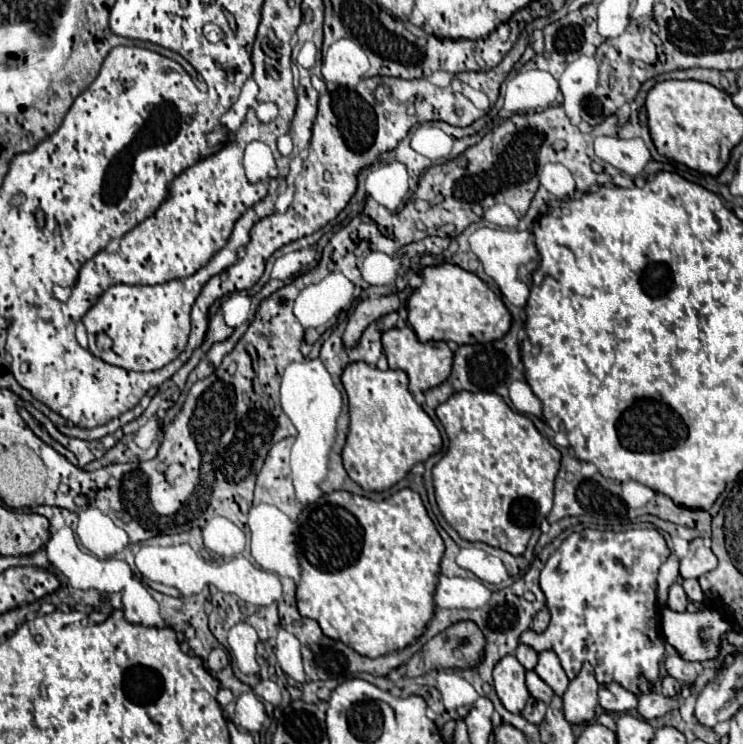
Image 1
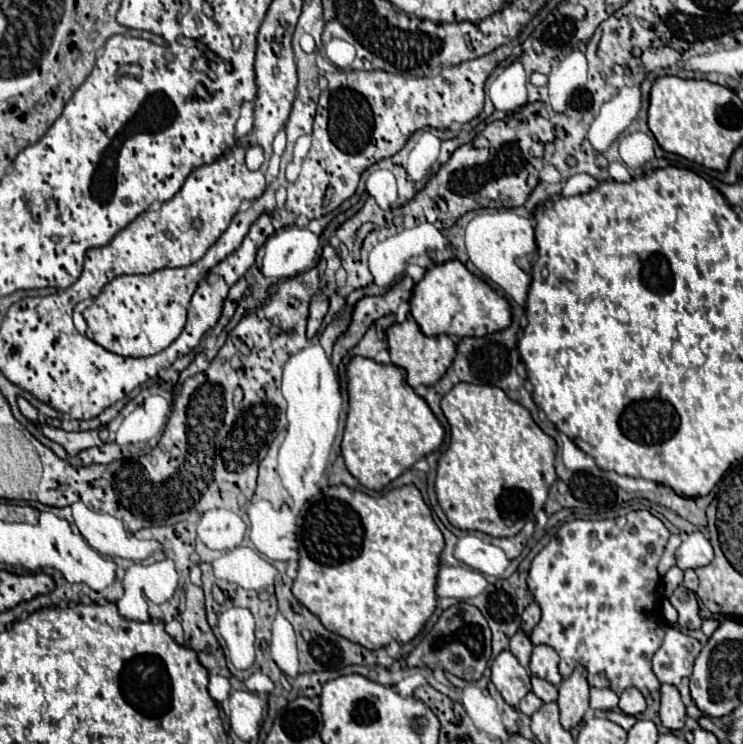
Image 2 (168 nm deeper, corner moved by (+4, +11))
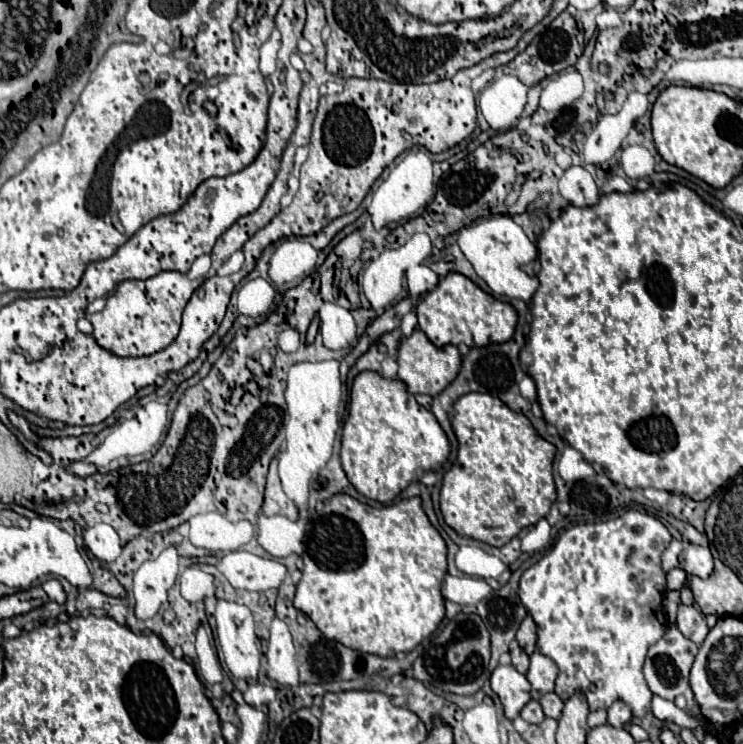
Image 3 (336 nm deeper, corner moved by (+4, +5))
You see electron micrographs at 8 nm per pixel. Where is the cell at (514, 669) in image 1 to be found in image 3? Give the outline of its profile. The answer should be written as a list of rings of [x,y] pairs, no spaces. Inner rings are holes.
[[[513,664],[497,666],[491,674],[491,688],[499,696],[505,716],[513,720],[519,716],[521,708],[531,700],[531,684],[527,682],[525,674],[517,672]]]

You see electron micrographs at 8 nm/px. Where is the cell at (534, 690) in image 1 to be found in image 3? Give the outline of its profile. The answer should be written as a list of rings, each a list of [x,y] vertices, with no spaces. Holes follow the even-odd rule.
[[[549,692],[549,694],[543,694],[539,698],[539,704],[545,712],[545,716],[551,716],[551,718],[559,718],[561,716],[561,710],[563,710],[563,700],[555,694],[555,692]]]

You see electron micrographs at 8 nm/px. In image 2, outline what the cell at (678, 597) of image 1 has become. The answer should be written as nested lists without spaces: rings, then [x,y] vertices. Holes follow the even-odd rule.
[[[679,586],[673,594],[671,594],[671,604],[679,614],[677,626],[687,628],[687,630],[699,630],[701,628],[701,614],[699,614],[699,604],[697,604],[697,596],[695,592]]]

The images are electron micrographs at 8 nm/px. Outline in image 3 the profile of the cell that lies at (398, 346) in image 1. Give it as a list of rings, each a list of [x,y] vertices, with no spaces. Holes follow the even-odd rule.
[[[415,328],[411,336],[401,340],[399,352],[397,352],[397,364],[399,364],[399,380],[403,380],[407,384],[411,394],[437,396],[447,384],[453,382],[455,374],[459,372],[461,354],[459,354],[457,346],[451,346],[451,344],[437,348],[435,344],[429,342],[429,338],[419,328]]]

